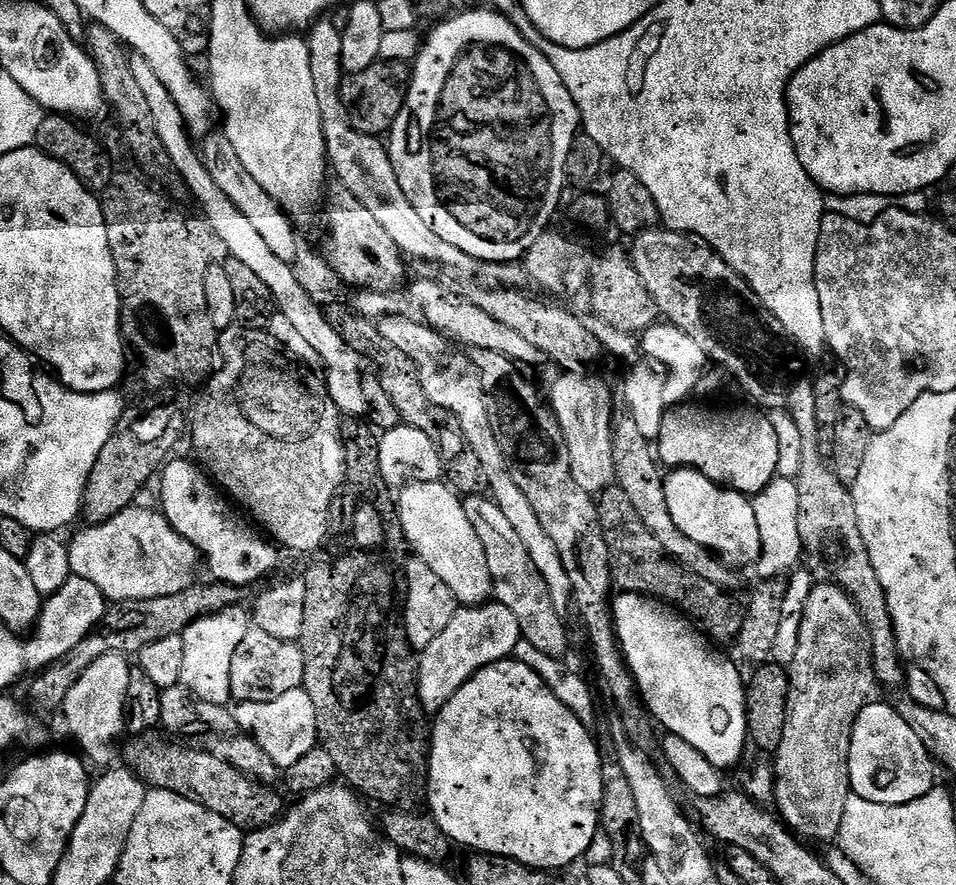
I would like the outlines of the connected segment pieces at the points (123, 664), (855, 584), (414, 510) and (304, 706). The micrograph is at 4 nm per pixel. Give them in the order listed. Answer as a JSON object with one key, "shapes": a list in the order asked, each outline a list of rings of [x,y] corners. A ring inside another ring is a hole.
{"shapes":[[[[108,653],[104,657],[98,658],[98,660],[78,678],[78,682],[74,683],[73,689],[67,694],[62,707],[64,720],[68,723],[68,728],[72,731],[72,736],[76,739],[77,746],[81,748],[79,751],[83,753],[89,761],[92,759],[94,763],[104,764],[103,766],[111,765],[113,761],[115,761],[112,760],[115,756],[117,759],[118,741],[126,732],[128,691],[130,690],[130,678],[134,671],[133,665],[128,665],[128,662],[130,662],[130,660],[127,655],[120,655],[118,653]]],[[[811,399],[799,404],[792,400],[786,405],[787,411],[794,418],[798,430],[802,434],[802,466],[795,481],[798,486],[798,538],[802,538],[804,554],[803,567],[810,570],[813,581],[821,584],[833,584],[841,588],[856,603],[862,618],[866,622],[866,630],[870,634],[872,647],[872,665],[877,681],[888,688],[900,688],[904,682],[905,661],[896,644],[894,622],[890,618],[890,610],[886,602],[886,594],[882,590],[882,582],[878,582],[878,574],[874,570],[874,562],[870,562],[870,554],[866,550],[866,542],[862,542],[862,530],[858,526],[858,510],[854,510],[854,498],[849,485],[842,483],[836,472],[820,453],[820,432],[816,429],[816,409]]],[[[428,480],[425,484],[413,482],[399,489],[400,528],[413,548],[415,555],[450,590],[454,590],[457,601],[464,606],[483,604],[493,595],[490,566],[486,564],[486,550],[482,550],[482,538],[474,534],[470,518],[466,518],[463,499],[447,483],[435,484]]],[[[303,687],[286,690],[286,694],[282,694],[282,698],[274,698],[274,702],[239,702],[235,707],[234,715],[240,729],[252,733],[258,746],[270,754],[277,769],[294,766],[298,758],[310,754],[310,750],[317,747],[314,702],[310,702],[310,694],[306,694]]]]}

